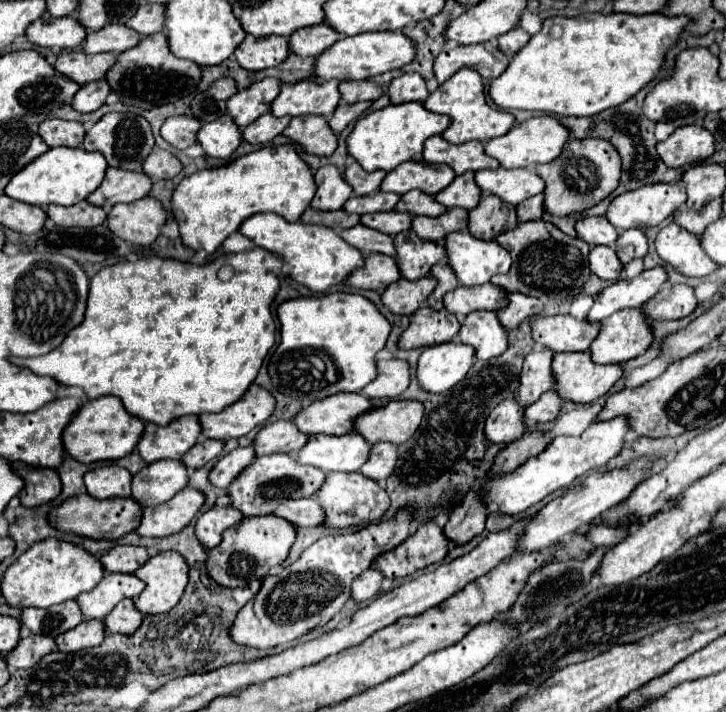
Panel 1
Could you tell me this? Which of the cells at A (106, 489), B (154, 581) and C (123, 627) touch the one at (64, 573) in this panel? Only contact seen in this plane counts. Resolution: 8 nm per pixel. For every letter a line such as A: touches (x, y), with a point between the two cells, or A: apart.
A: apart
B: apart
C: apart

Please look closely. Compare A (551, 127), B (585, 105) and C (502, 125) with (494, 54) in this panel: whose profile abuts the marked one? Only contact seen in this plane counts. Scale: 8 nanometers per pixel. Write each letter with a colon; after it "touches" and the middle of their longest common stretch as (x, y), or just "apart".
A: apart
B: touches (501, 73)
C: touches (461, 69)

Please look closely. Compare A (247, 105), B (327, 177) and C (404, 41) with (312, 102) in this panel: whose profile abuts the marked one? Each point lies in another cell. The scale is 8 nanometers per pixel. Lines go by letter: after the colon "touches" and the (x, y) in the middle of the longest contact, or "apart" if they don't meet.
A: touches (274, 98)
B: apart
C: touches (326, 79)

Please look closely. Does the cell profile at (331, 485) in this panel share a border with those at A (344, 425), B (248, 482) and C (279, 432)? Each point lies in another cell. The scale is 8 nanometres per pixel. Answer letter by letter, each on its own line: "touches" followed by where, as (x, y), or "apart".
A: apart
B: touches (321, 485)
C: apart

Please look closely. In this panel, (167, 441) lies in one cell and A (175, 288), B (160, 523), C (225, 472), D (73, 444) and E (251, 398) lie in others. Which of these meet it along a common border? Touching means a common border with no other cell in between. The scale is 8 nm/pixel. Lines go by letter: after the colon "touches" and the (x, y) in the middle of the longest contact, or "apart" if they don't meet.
A: touches (170, 421)
B: apart
C: apart
D: touches (140, 436)
E: touches (200, 426)

